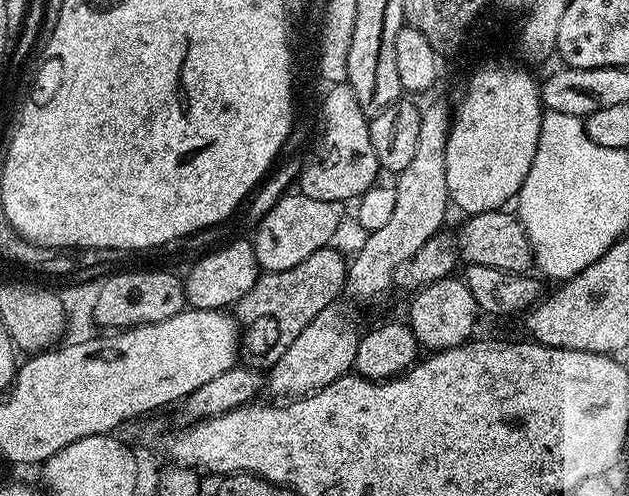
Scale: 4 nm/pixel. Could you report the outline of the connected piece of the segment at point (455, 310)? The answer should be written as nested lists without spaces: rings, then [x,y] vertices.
[[[452,274],[441,278],[432,284],[426,284],[425,287],[418,289],[411,300],[411,309],[408,310],[406,319],[411,325],[413,334],[417,338],[420,349],[423,350],[442,350],[445,348],[456,348],[458,344],[466,344],[472,339],[475,328],[475,319],[481,316],[481,311],[473,295],[469,292],[469,286],[463,278]]]

